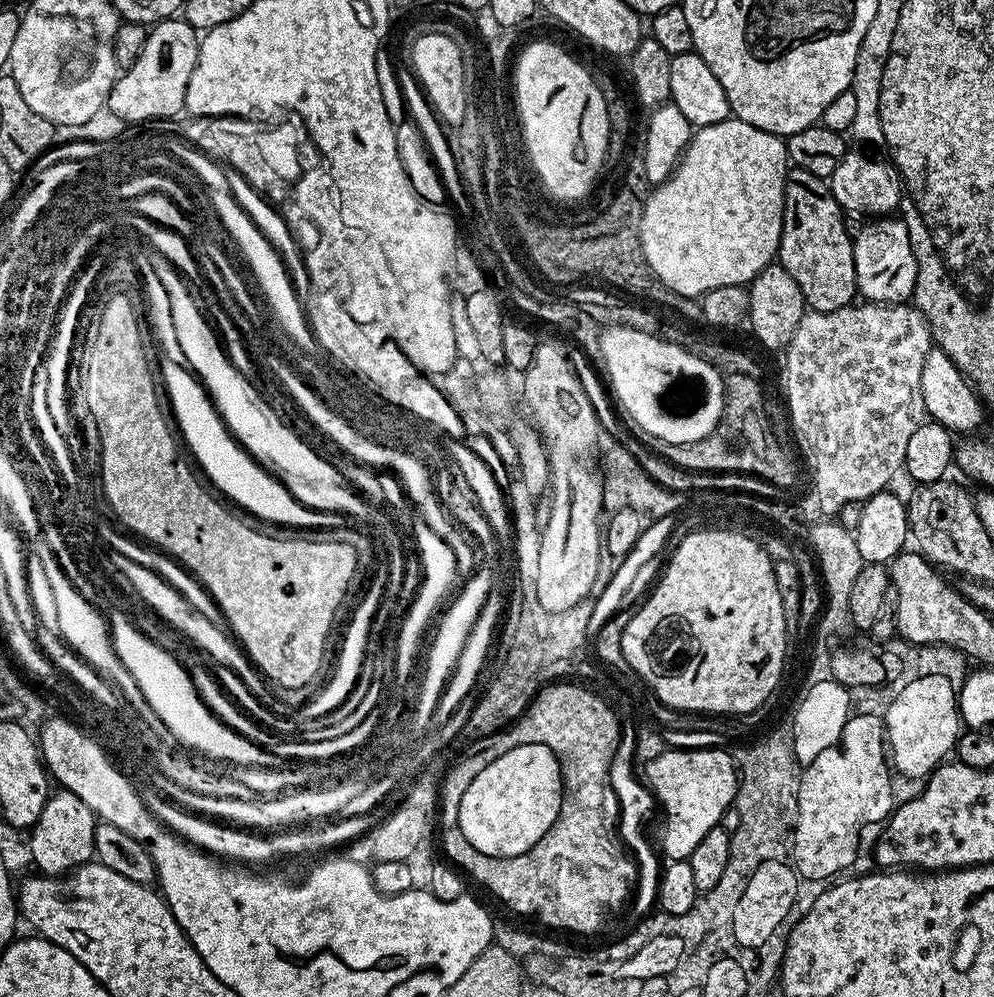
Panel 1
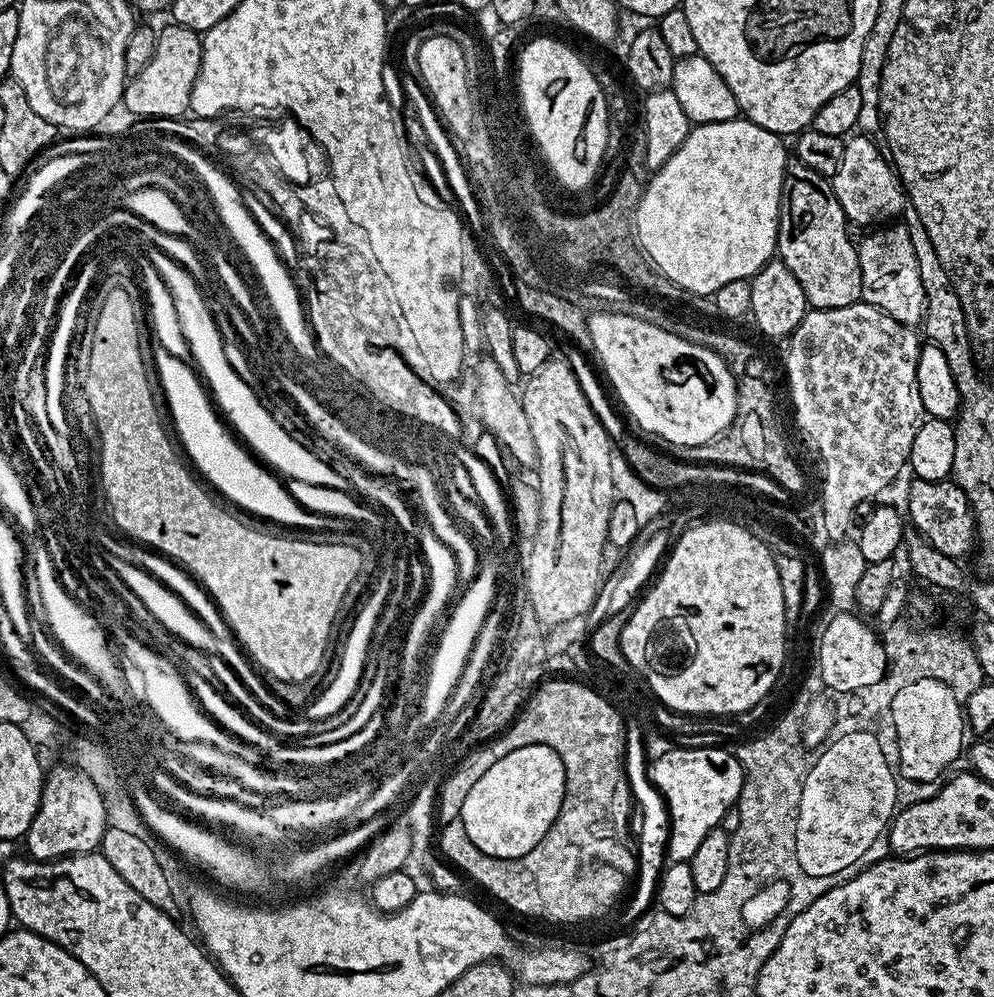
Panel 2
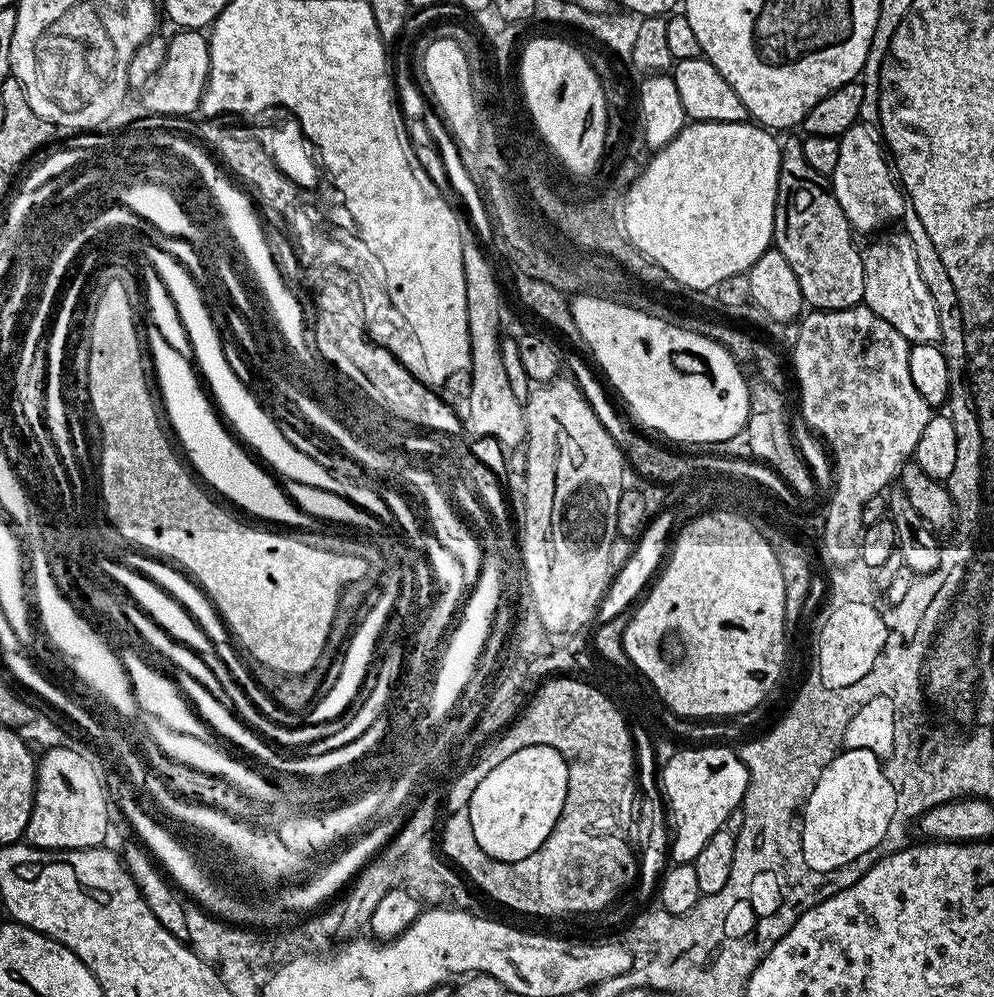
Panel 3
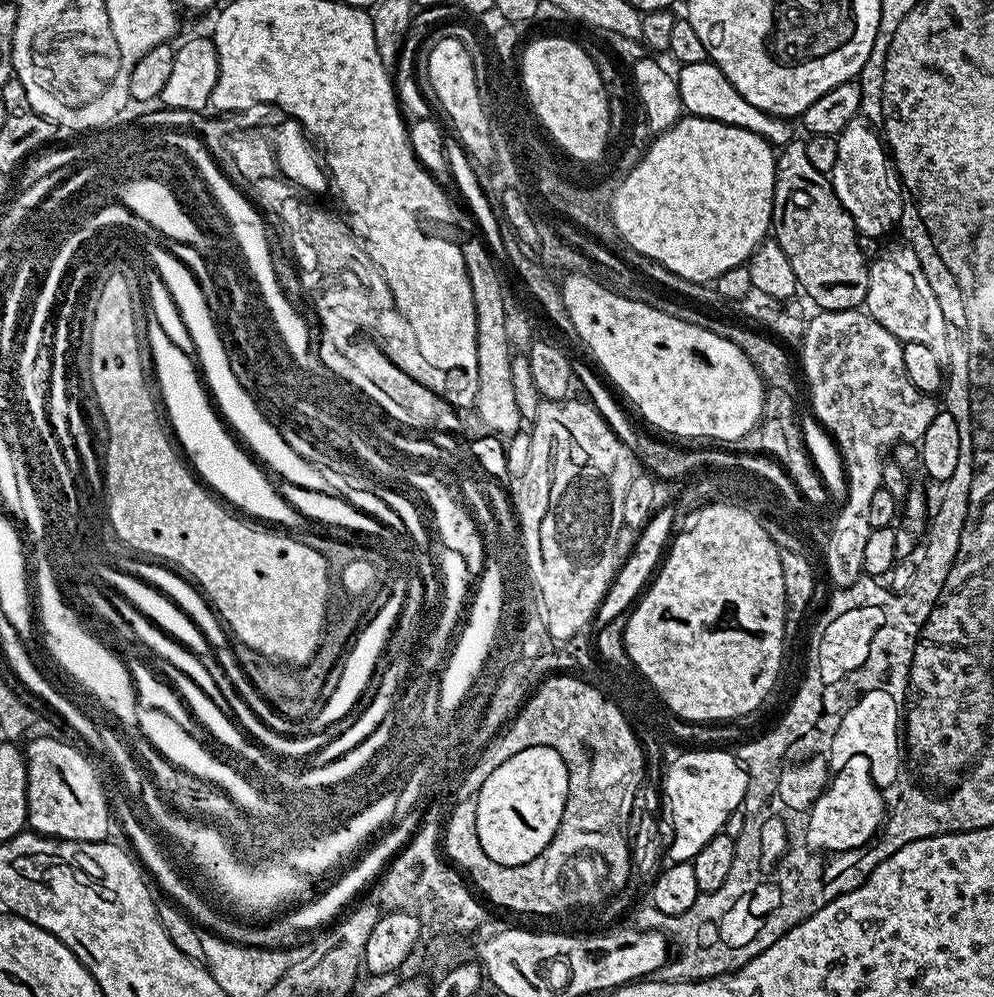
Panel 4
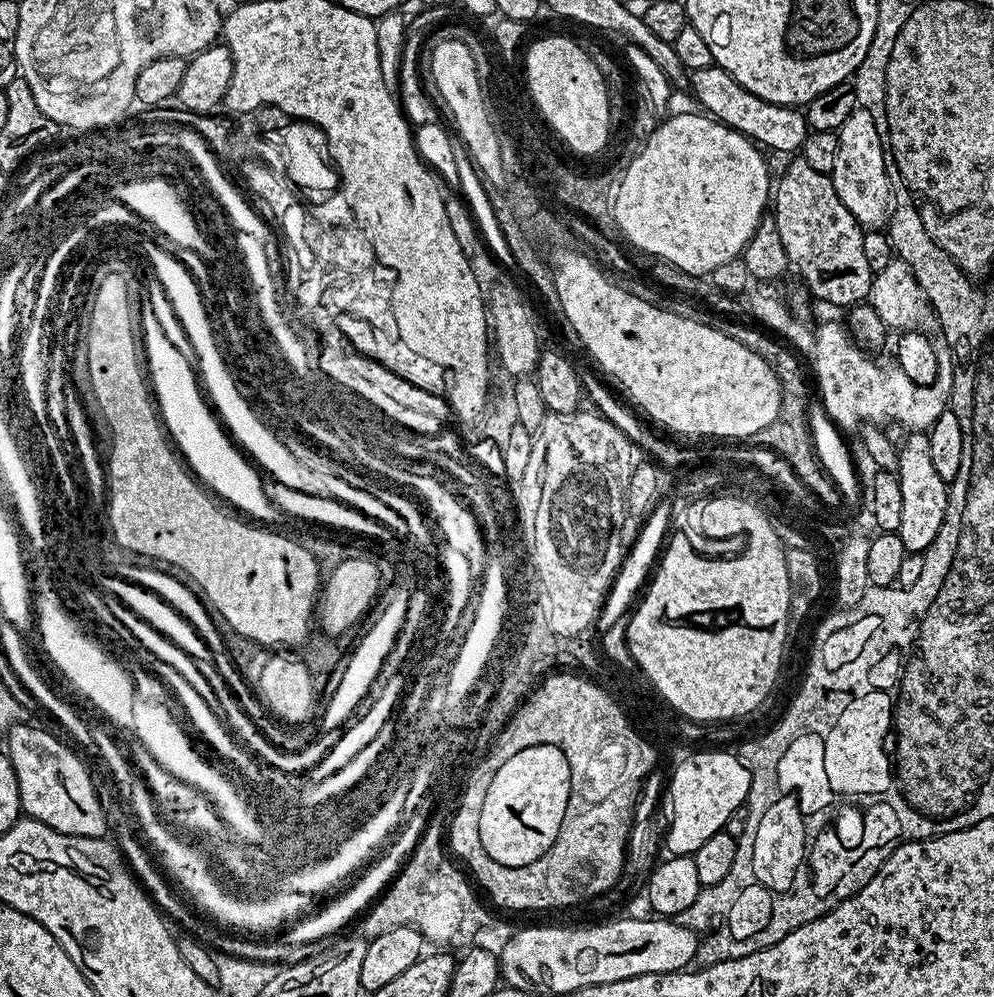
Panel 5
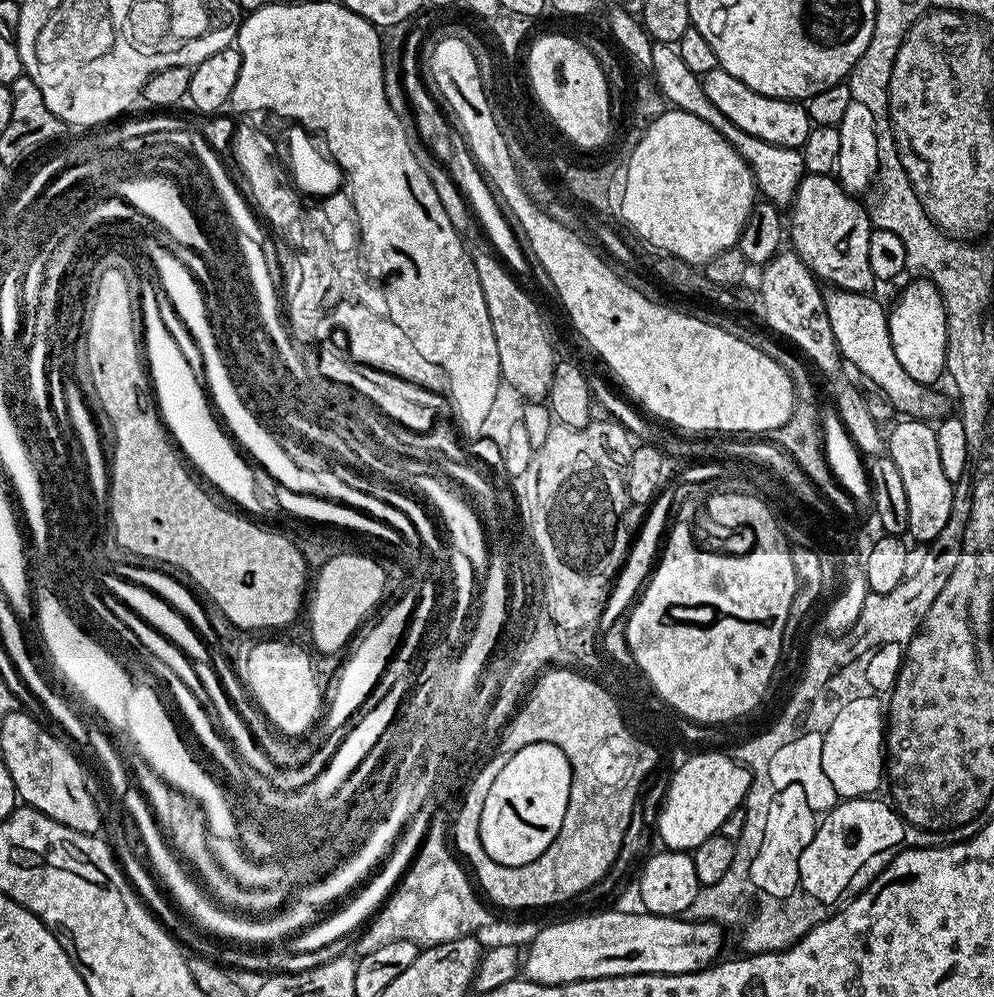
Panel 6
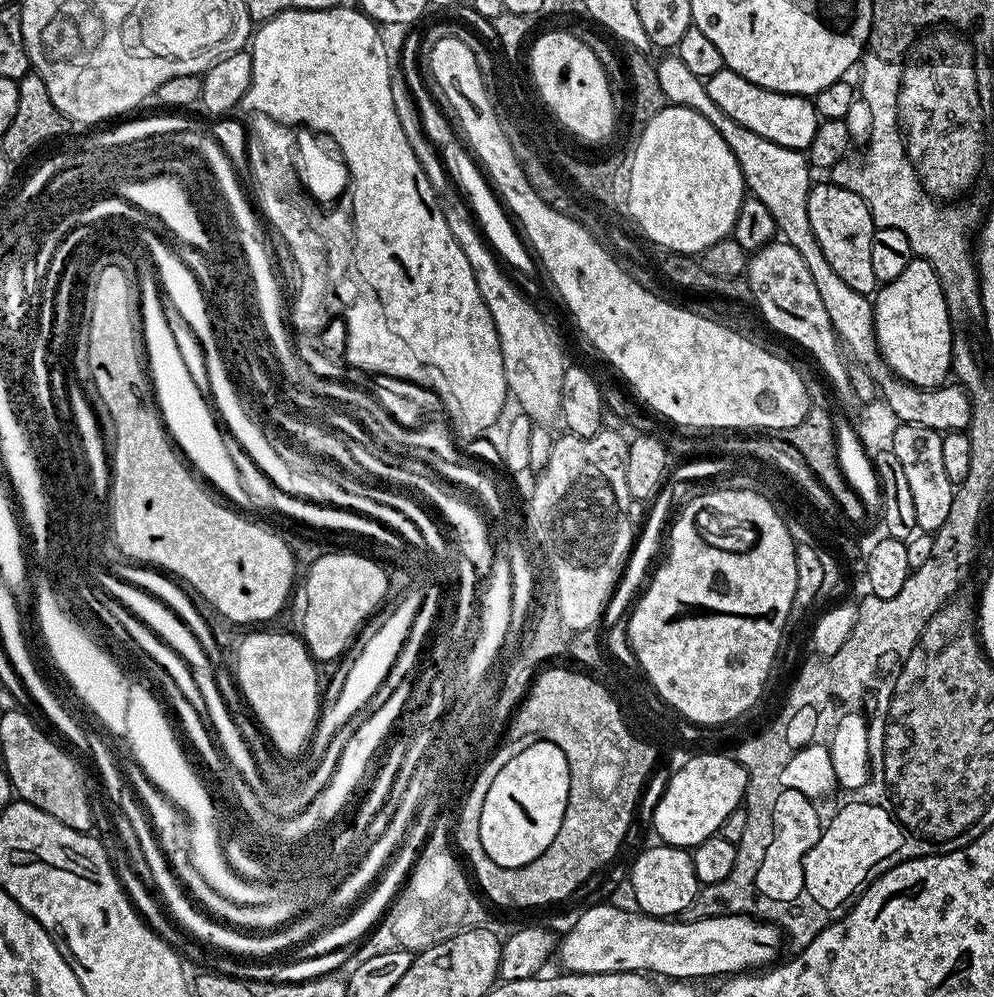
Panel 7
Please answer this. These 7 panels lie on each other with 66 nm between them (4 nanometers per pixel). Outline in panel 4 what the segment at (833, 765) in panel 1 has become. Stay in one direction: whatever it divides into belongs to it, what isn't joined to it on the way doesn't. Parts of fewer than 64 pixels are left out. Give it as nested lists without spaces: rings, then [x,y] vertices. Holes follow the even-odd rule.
[[[851,760],[847,771],[843,771],[841,782],[834,782],[832,790],[817,804],[815,816],[816,819],[812,820],[812,831],[816,836],[813,836],[812,843],[815,843],[817,837],[824,837],[848,854],[856,850],[859,842],[868,843],[873,834],[881,831],[886,820],[886,805],[880,787],[871,780],[865,763],[861,760]]]

